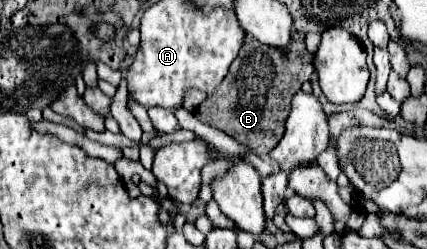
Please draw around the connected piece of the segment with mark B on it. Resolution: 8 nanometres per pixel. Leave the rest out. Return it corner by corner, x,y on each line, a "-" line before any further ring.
291,35
285,49
269,47
259,41
247,41
241,49
241,59
235,59
229,67
223,83
197,107
195,115
199,121
225,131
235,141
247,145
253,153
265,157
275,143
283,137
283,127
289,115
291,99
301,89
305,79
311,79
315,65
303,41

